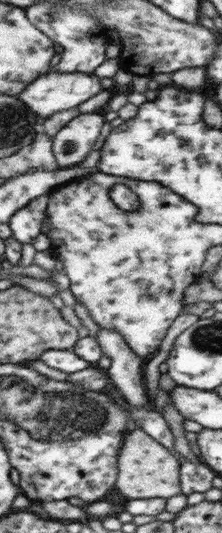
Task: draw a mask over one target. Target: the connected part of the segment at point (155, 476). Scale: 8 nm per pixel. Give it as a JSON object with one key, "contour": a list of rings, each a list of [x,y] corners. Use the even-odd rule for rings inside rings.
{"contour":[[[142,427],[128,432],[124,441],[124,451],[120,453],[120,483],[118,491],[130,495],[128,499],[166,498],[182,494],[180,485],[181,461],[178,461],[164,445],[154,441]]]}

